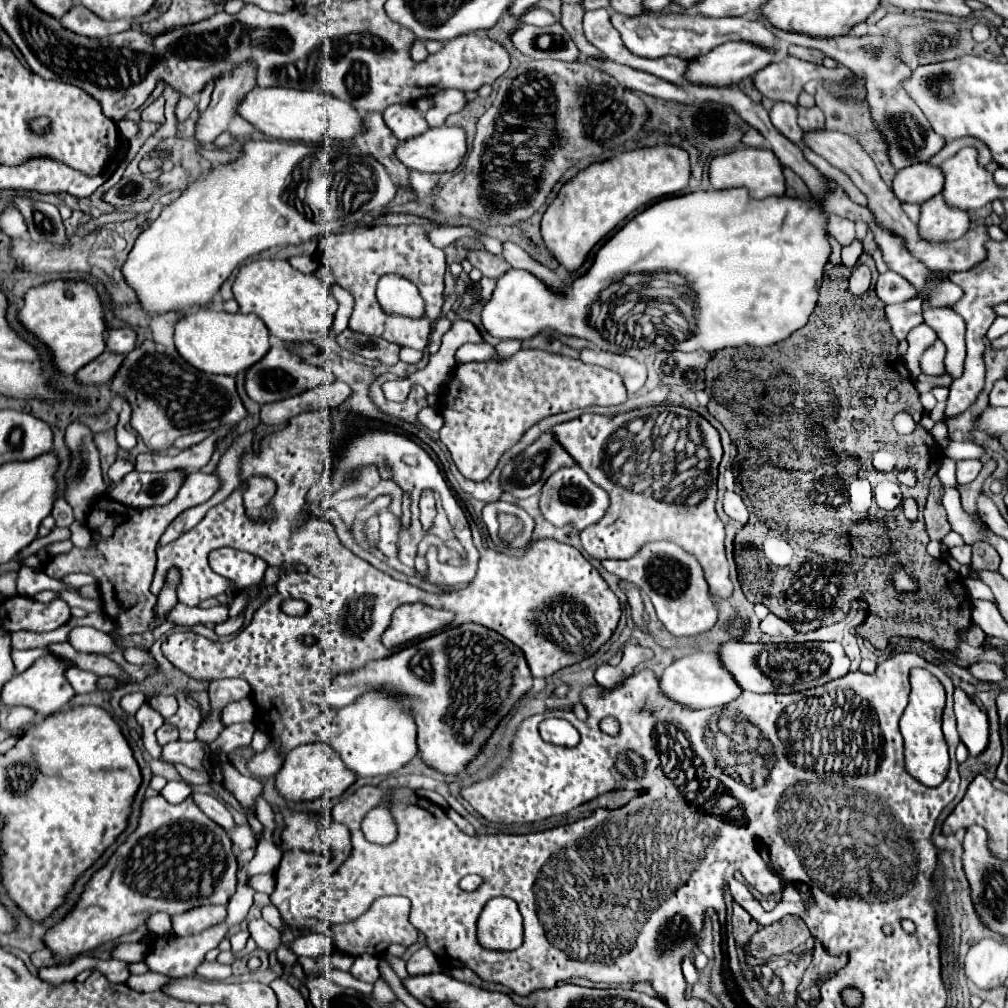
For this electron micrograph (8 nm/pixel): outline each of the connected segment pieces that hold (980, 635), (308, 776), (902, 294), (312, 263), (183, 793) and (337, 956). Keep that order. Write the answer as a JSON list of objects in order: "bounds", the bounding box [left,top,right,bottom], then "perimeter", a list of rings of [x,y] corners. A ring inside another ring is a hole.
[{"bounds":[959,622,985,646],"perimeter":[[[971,622],[969,628],[963,630],[959,636],[961,636],[963,642],[969,644],[969,646],[981,646],[981,642],[985,640],[985,632],[983,632],[975,622]]]},{"bounds":[277,742,357,800],"perimeter":[[[313,742],[293,748],[283,762],[283,768],[277,772],[277,790],[287,800],[315,800],[319,796],[327,798],[339,798],[355,780],[357,774],[349,770],[339,754],[325,742]]]},{"bounds":[875,270,917,304],"perimeter":[[[887,270],[885,274],[879,274],[875,292],[885,304],[905,302],[905,300],[917,296],[915,286],[909,284],[909,280],[905,280],[903,276],[899,276],[897,272],[891,272],[891,270]]]},{"bounds":[289,256,319,274],"perimeter":[[[295,256],[289,260],[289,264],[305,274],[315,274],[315,270],[319,268],[319,260],[315,256]]]},{"bounds":[161,780,191,804],"perimeter":[[[181,780],[181,782],[169,782],[169,784],[161,790],[161,794],[163,794],[169,802],[179,804],[181,800],[185,800],[185,798],[191,794],[191,790],[189,790],[189,784]]]},{"bounds":[329,952,353,972],"perimeter":[[[333,952],[333,954],[329,956],[329,962],[331,962],[335,968],[347,972],[347,970],[351,968],[351,964],[353,964],[353,956],[347,956],[347,954],[343,954],[343,952]]]}]

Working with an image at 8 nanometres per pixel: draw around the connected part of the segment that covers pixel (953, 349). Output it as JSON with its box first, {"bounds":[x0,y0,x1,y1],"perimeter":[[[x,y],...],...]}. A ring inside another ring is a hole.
{"bounds":[923,302,965,380],"perimeter":[[[923,302],[925,324],[931,326],[937,338],[945,344],[945,372],[955,380],[963,374],[965,360],[965,322],[951,308],[929,308]]]}

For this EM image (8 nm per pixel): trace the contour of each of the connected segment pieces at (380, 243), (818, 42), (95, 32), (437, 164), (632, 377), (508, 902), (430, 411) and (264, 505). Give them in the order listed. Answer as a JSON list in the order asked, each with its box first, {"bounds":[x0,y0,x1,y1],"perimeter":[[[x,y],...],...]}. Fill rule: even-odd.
[{"bounds":[319,224,447,350],"perimeter":[[[375,224],[373,228],[365,228],[359,232],[345,232],[345,234],[327,234],[319,242],[319,258],[321,264],[327,266],[337,284],[349,290],[355,298],[355,310],[349,320],[349,328],[353,332],[365,334],[365,336],[377,336],[387,342],[395,342],[399,346],[409,346],[415,350],[425,350],[427,336],[431,330],[431,322],[441,316],[443,306],[443,276],[447,270],[445,254],[443,250],[435,248],[427,240],[427,230],[417,224]],[[397,272],[411,280],[423,300],[425,300],[425,314],[427,318],[413,322],[401,316],[387,316],[381,312],[379,302],[375,298],[375,286],[377,280],[387,274]]]},{"bounds":[765,24,945,170],"perimeter":[[[765,24],[765,26],[783,44],[797,44],[797,46],[821,50],[825,56],[837,60],[839,64],[847,66],[849,70],[853,70],[855,74],[865,78],[867,102],[871,106],[871,114],[879,126],[879,132],[889,142],[889,158],[897,170],[911,166],[915,162],[925,162],[945,146],[945,138],[935,134],[935,130],[931,128],[931,124],[925,118],[925,114],[921,112],[921,108],[905,92],[903,82],[911,76],[911,70],[905,64],[901,64],[899,58],[893,56],[897,46],[891,38],[873,36],[873,34],[857,38],[853,34],[845,34],[845,36],[835,36],[835,38],[827,40],[827,38],[813,38],[813,36],[805,36],[805,34],[797,34],[797,32],[787,32],[787,30],[775,28],[771,24]]]},{"bounds":[59,4,131,38],"perimeter":[[[75,4],[59,22],[65,30],[87,38],[105,38],[111,34],[131,30],[129,20],[101,20],[81,4]]]},{"bounds":[397,126,467,174],"perimeter":[[[441,126],[441,128],[429,128],[425,134],[405,140],[403,144],[397,146],[397,158],[409,168],[409,170],[419,170],[419,172],[429,172],[429,174],[443,174],[443,172],[453,172],[463,156],[467,152],[467,134],[465,130],[457,126]]]},{"bounds":[581,348,647,394],"perimeter":[[[583,348],[581,350],[581,362],[605,366],[605,368],[617,372],[623,378],[627,394],[637,392],[645,384],[645,378],[647,378],[645,366],[641,362],[629,358],[629,356],[619,356],[619,354],[611,354],[611,352],[603,352],[603,350]]]},{"bounds":[477,898,523,951],"perimeter":[[[493,898],[477,920],[480,945],[490,950],[512,951],[523,944],[523,918],[511,898]]]},{"bounds":[417,406,445,432],"perimeter":[[[431,406],[421,410],[417,414],[417,420],[419,420],[419,424],[423,424],[425,428],[435,430],[435,432],[437,432],[437,430],[441,430],[441,426],[445,424],[445,420],[443,420],[443,416],[440,414],[438,409],[431,408]]]},{"bounds":[243,476,275,520],"perimeter":[[[251,476],[251,480],[247,480],[245,484],[245,492],[243,492],[243,502],[246,513],[253,520],[263,520],[267,518],[269,512],[269,502],[275,496],[275,482],[269,480],[267,476]]]}]

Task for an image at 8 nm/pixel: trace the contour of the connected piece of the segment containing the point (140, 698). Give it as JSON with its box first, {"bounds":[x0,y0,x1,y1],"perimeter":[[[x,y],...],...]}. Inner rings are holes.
{"bounds":[120,692,145,715],"perimeter":[[[131,692],[120,700],[120,706],[127,715],[135,715],[144,701],[145,694],[143,692]]]}

